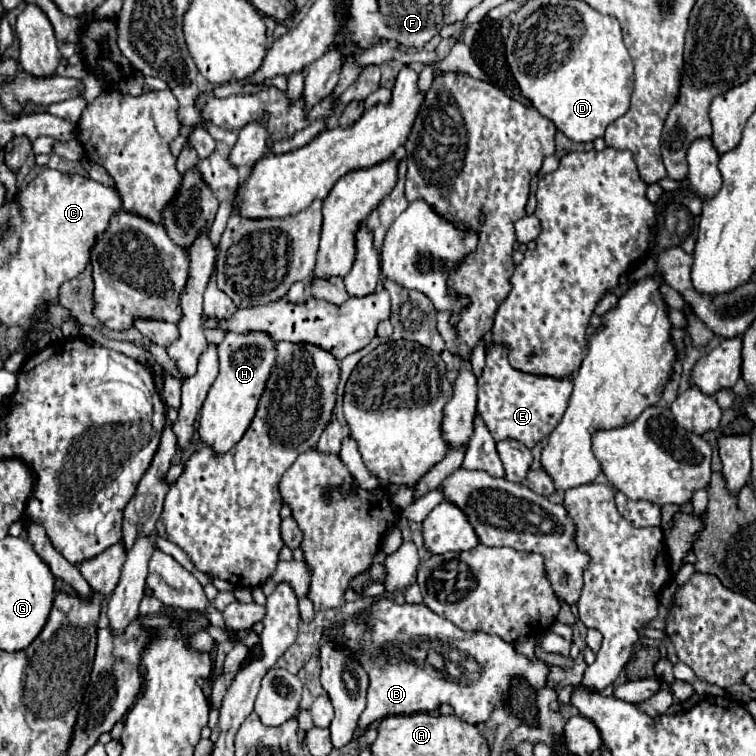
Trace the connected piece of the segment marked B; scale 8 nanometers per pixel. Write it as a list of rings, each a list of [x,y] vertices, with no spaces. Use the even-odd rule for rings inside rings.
[[[384,599],[372,605],[370,617],[366,621],[348,621],[334,629],[330,637],[348,647],[370,675],[368,703],[366,711],[358,719],[358,727],[370,727],[374,721],[388,715],[434,713],[442,703],[448,703],[456,717],[466,723],[484,723],[492,709],[506,699],[512,677],[526,677],[532,689],[539,690],[544,687],[548,675],[548,665],[544,661],[526,659],[524,655],[516,653],[512,643],[506,643],[500,637],[480,631],[462,631],[448,619],[432,613],[426,605],[398,605],[396,601]],[[420,641],[448,643],[450,647],[474,659],[476,669],[470,663],[472,669],[462,671],[462,663],[458,663],[458,671],[452,681],[446,669],[436,669],[428,663],[416,663],[416,659],[402,655],[400,647],[414,647],[414,643]]]

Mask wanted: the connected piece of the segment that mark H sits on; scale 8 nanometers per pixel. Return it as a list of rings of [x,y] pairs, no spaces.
[[[228,333],[218,345],[218,355],[220,373],[208,391],[196,431],[204,445],[208,445],[216,455],[224,455],[242,439],[256,413],[266,379],[270,377],[276,363],[276,347],[274,341],[264,333]]]

